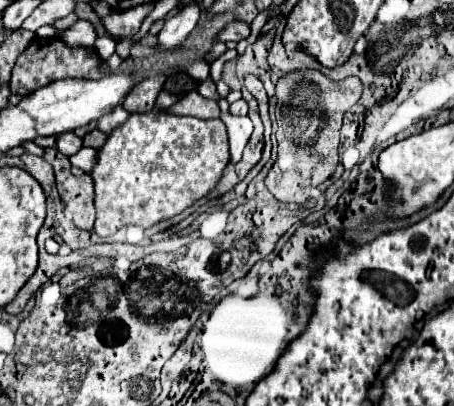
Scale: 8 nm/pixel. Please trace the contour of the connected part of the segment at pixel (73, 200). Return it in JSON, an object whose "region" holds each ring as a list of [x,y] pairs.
{"region":[[[55,147],[45,149],[45,161],[53,165],[55,171],[55,185],[59,191],[61,201],[65,203],[67,211],[73,217],[75,227],[91,231],[95,221],[95,205],[93,205],[93,183],[89,175],[75,177],[71,173],[69,157],[59,153]]]}

